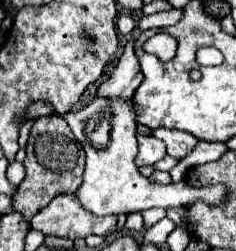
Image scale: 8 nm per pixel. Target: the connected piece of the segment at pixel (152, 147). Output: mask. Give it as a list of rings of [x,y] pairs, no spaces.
[[[137,134],[137,142],[139,142],[139,154],[135,158],[137,166],[151,166],[165,156],[165,146],[155,136]]]

